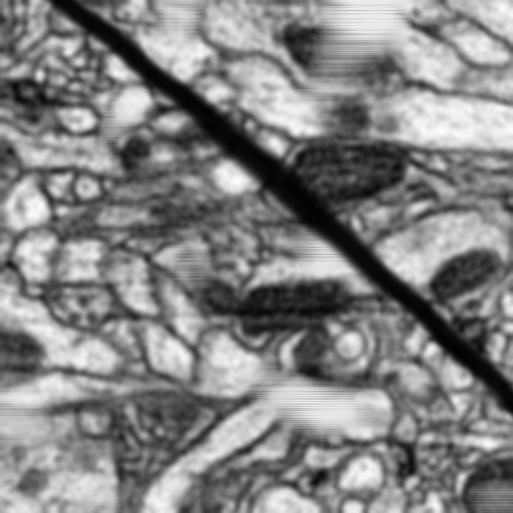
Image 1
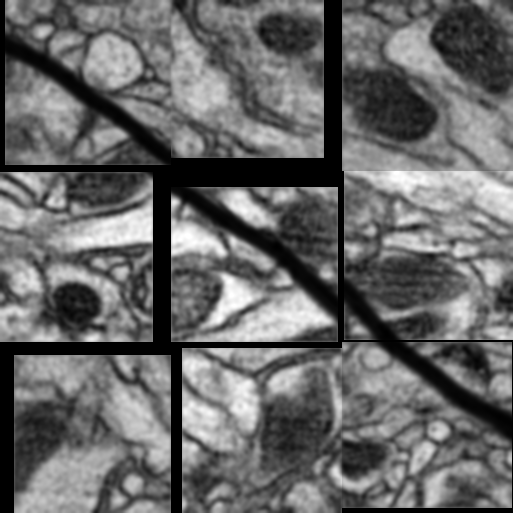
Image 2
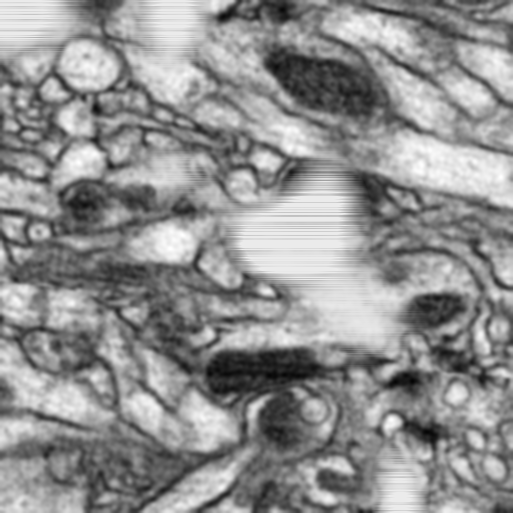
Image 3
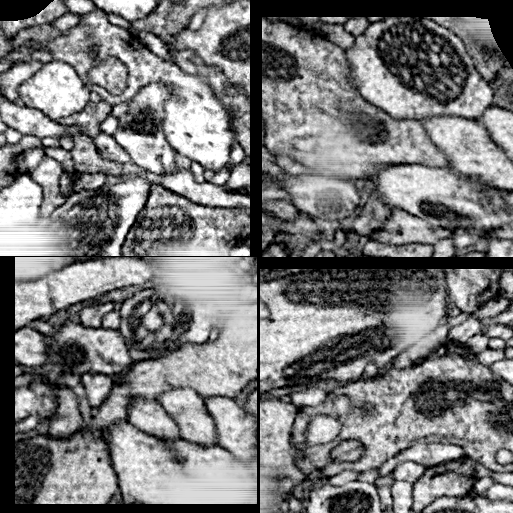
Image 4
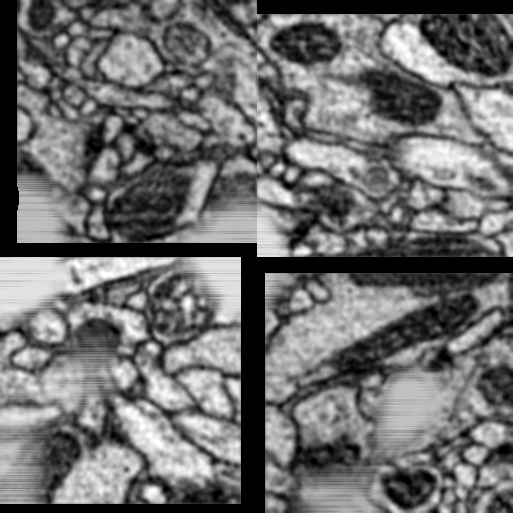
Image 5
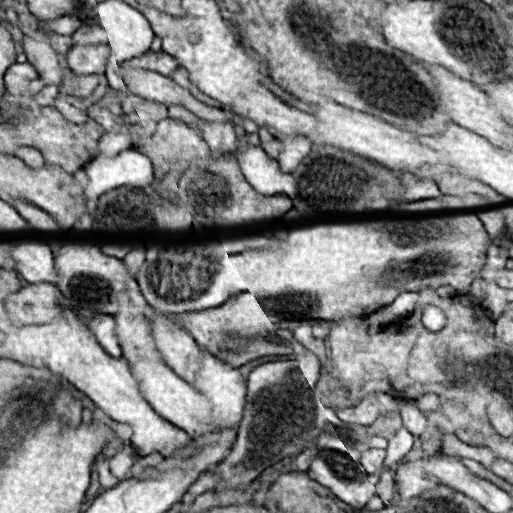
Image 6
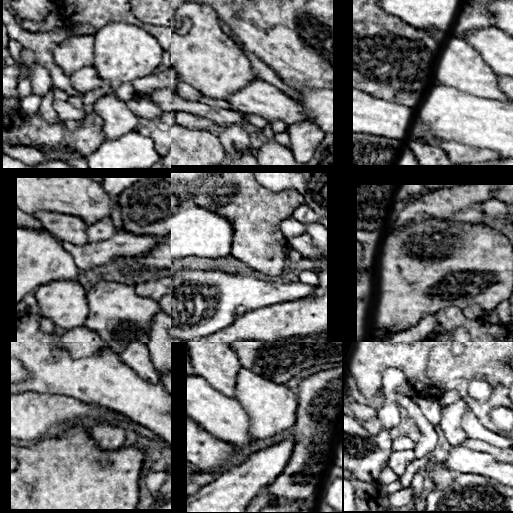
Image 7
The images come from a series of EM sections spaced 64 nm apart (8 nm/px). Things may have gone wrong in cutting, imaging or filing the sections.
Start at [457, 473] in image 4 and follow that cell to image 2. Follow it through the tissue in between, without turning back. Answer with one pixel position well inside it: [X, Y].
[461, 446]

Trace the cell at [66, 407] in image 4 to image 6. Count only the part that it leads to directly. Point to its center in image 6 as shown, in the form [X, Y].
[70, 409]

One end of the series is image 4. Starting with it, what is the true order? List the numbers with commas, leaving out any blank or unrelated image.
4, 5, 2, 6, 7, 3, 1

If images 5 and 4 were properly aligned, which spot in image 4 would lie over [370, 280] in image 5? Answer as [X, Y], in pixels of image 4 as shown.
[310, 296]

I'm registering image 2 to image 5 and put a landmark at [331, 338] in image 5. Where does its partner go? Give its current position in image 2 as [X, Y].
[307, 317]

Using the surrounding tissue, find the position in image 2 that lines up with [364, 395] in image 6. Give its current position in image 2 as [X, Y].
[386, 410]

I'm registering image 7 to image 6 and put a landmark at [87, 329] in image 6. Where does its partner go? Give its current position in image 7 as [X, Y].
[123, 359]

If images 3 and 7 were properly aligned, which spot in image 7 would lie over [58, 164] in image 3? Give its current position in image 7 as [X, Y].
[100, 153]

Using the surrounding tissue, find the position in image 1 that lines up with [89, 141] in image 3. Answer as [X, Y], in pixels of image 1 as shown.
[140, 86]

